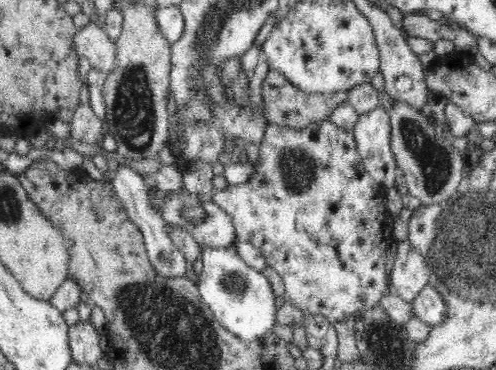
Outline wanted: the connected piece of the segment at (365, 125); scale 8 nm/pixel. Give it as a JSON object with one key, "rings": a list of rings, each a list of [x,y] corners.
{"rings":[[[382,107],[358,117],[352,129],[358,152],[369,175],[379,184],[394,187],[396,158],[390,144],[390,117]]]}

